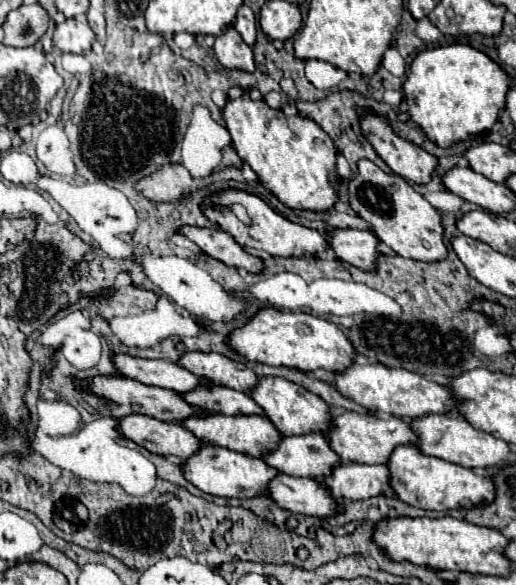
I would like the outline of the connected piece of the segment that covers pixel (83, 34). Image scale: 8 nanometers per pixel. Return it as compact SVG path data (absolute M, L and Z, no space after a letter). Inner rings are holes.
M71 18L61 24L57 24L53 32L53 46L59 52L71 52L71 54L83 54L91 50L91 44L95 40L93 30L89 24L81 18Z

